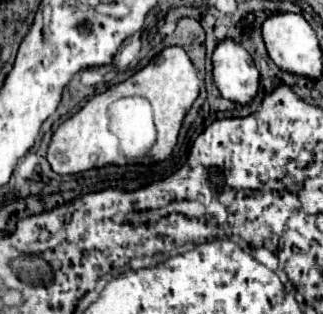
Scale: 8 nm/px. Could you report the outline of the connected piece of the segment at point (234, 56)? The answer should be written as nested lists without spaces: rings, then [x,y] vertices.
[[[223,39],[213,51],[213,81],[229,101],[249,103],[259,89],[259,71],[247,49],[235,39]]]

